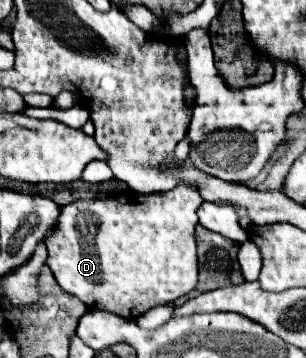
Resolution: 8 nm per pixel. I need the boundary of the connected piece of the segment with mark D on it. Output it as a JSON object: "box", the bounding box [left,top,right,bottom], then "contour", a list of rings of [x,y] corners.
{"box":[47,184,203,320],"contour":[[[179,184],[169,192],[155,192],[155,194],[137,194],[137,192],[123,192],[123,194],[115,194],[109,196],[105,200],[77,200],[71,202],[67,206],[61,208],[59,214],[59,226],[57,230],[47,238],[47,264],[53,270],[53,274],[57,276],[59,286],[77,296],[89,310],[105,310],[111,312],[115,316],[127,318],[127,320],[137,320],[137,316],[145,314],[149,308],[155,308],[157,304],[167,304],[167,302],[175,302],[179,296],[185,296],[187,292],[191,292],[197,284],[197,250],[195,250],[195,226],[197,226],[197,208],[201,206],[203,198],[199,196],[195,186],[187,186],[187,184]]]}

